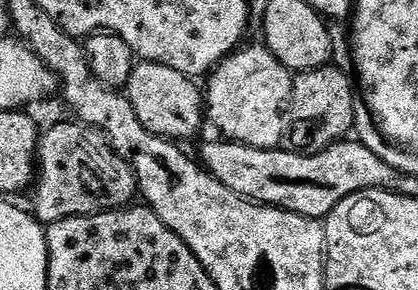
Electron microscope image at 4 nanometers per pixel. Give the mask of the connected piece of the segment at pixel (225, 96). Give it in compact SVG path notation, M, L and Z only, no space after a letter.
M258 45L236 49L210 71L206 79L207 90L205 86L205 114L210 125L212 122L223 133L220 135L224 139L240 142L243 146L256 146L259 150L273 150L285 138L285 115L291 100L293 74L267 51L266 45Z

